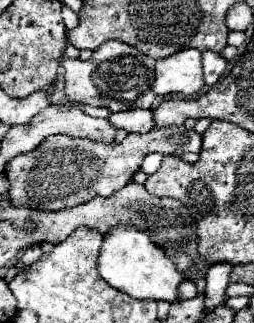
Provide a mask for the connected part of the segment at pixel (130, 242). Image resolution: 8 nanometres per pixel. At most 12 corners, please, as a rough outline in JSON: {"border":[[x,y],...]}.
{"border":[[133,227],[105,235],[97,269],[135,299],[179,301],[177,265]]}

